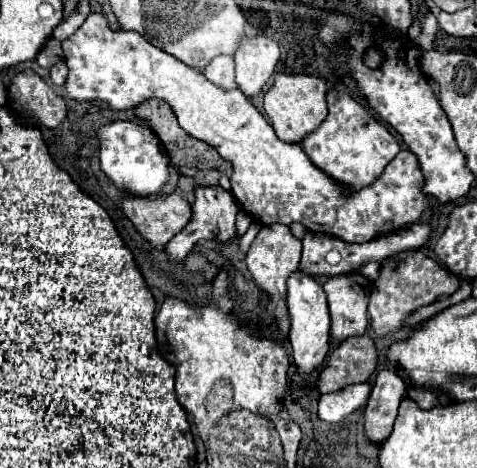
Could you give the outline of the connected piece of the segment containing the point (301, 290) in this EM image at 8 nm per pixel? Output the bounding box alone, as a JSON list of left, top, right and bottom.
[287,269,329,377]

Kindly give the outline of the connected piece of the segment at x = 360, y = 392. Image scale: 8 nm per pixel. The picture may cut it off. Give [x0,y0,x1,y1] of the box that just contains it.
[319,385,371,425]

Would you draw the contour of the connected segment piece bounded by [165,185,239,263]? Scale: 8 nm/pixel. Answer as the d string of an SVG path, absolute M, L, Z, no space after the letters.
M219 185L213 187L195 187L195 201L193 201L193 217L189 221L189 225L179 231L167 245L165 251L169 255L171 263L179 263L189 251L191 247L199 241L199 239L217 239L221 243L231 241L235 237L235 217L239 213L239 203L237 199L233 199L231 191L225 191Z

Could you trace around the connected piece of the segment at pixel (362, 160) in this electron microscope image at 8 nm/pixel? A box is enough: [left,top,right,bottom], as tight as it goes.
[301,89,401,189]

